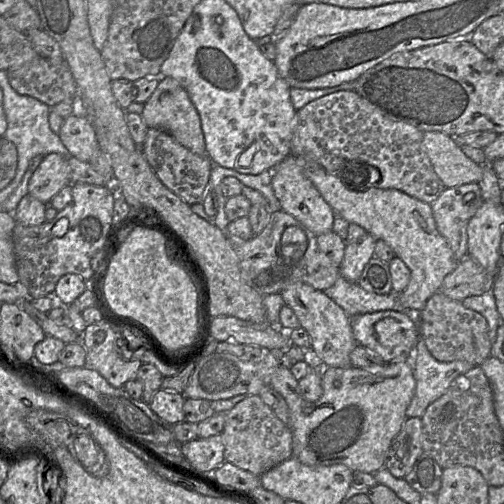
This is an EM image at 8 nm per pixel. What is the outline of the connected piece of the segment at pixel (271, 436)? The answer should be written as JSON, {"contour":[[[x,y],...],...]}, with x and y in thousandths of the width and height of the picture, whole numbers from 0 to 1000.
{"contour":[[[494,784],[446,821],[446,841],[437,859],[444,881],[444,911],[508,944],[581,905],[581,863],[518,792],[516,784]]]}

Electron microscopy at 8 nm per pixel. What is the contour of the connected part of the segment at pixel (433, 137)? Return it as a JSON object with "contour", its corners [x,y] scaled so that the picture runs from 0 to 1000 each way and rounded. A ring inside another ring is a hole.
{"contour":[[[867,260],[841,262],[837,288],[863,343],[885,373],[954,357],[960,327],[931,315],[899,272]]]}

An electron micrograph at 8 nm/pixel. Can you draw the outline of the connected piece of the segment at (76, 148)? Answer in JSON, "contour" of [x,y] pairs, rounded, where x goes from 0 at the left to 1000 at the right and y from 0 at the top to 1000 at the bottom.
{"contour":[[[161,222],[129,232],[115,268],[139,310],[161,319],[177,321],[196,296],[187,250]]]}

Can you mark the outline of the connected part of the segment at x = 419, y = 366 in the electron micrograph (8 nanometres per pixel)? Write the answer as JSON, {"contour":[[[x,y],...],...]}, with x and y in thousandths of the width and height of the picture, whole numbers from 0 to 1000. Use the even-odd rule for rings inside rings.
{"contour":[[[831,669],[817,706],[817,728],[825,756],[819,790],[806,812],[806,827],[835,829],[845,810],[891,770],[911,744],[942,726],[925,716],[871,718]]]}

